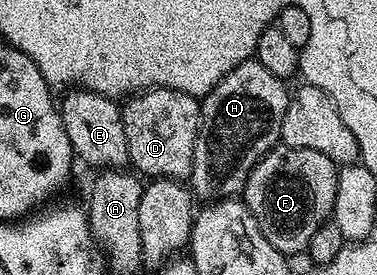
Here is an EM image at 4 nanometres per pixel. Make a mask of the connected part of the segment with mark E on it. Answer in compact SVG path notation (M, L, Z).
M75 88L60 97L63 130L71 138L74 157L96 170L121 170L129 164L127 133L123 130L121 104L112 95L95 94L86 88Z

